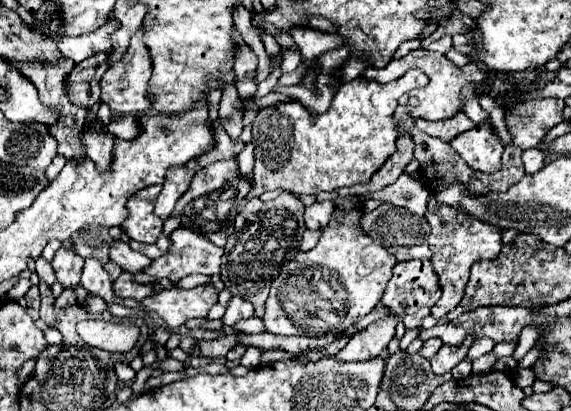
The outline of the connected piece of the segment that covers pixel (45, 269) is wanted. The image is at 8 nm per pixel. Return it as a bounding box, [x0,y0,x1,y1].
[35,256,55,284]

